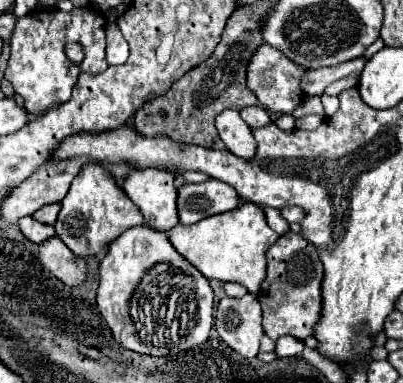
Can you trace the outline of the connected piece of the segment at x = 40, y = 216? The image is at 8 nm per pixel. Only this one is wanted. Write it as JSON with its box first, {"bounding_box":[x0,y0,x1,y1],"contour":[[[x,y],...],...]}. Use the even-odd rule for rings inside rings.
{"bounding_box":[33,204,61,224],"contour":[[[49,204],[47,208],[39,208],[39,212],[35,212],[33,218],[43,222],[43,224],[55,224],[59,210],[61,210],[61,204]]]}

